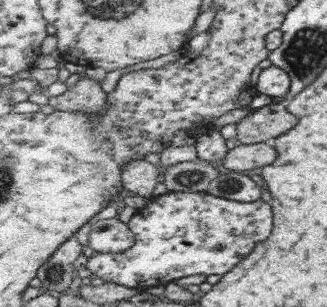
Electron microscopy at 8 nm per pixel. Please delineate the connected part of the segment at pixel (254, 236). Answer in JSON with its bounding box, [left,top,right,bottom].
[87,191,273,290]

